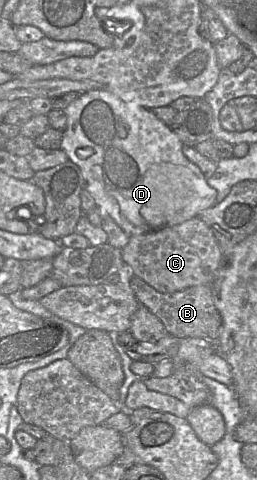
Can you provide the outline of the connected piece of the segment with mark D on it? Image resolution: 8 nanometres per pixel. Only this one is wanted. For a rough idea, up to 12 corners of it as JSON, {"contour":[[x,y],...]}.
{"contour":[[101,88],[64,112],[61,149],[129,236],[217,191],[151,109]]}

